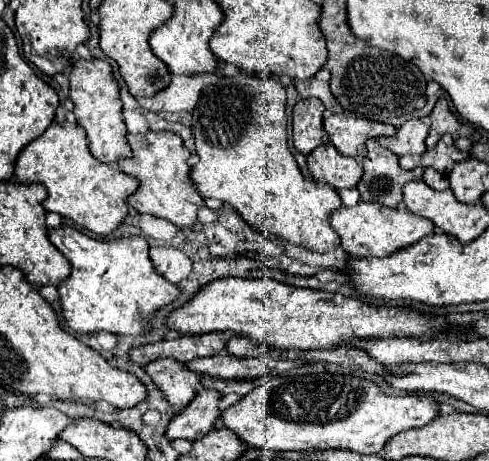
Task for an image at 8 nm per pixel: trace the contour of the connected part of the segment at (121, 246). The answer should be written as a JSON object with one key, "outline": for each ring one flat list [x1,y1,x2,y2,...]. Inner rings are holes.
{"outline":[[60,226,50,230,50,242,72,264,72,274,58,286,58,292,62,316,74,332,112,332,132,336,146,334,152,330,148,318,180,296,180,288,170,284,154,270,154,264,148,256,148,240,142,236,106,242,90,238,76,228]]}

